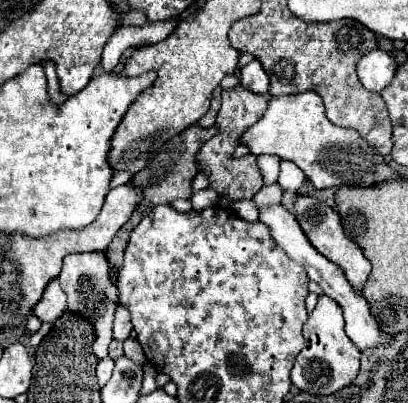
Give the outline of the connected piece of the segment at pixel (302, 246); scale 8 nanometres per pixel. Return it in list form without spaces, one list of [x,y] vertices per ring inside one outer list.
[[[281,204],[263,208],[263,210],[259,210],[259,220],[271,228],[273,240],[285,250],[285,254],[287,254],[291,260],[295,260],[297,264],[301,264],[301,266],[305,268],[307,276],[309,276],[313,282],[317,282],[317,284],[323,288],[323,292],[325,292],[329,298],[333,298],[333,300],[343,308],[343,314],[345,314],[345,332],[347,332],[347,336],[355,342],[355,346],[357,346],[359,350],[373,348],[373,346],[379,346],[379,344],[387,344],[389,338],[383,336],[383,332],[379,330],[377,320],[375,320],[375,318],[371,316],[371,312],[369,312],[367,300],[365,300],[359,292],[355,292],[355,288],[351,288],[349,280],[343,276],[343,270],[341,270],[339,266],[331,264],[325,256],[321,256],[321,254],[313,248],[313,244],[307,240],[307,236],[303,234],[301,226],[297,224],[295,216],[293,216],[287,208],[283,208]]]

